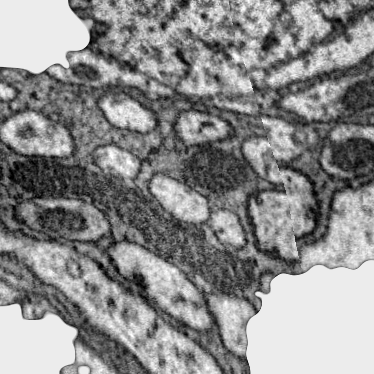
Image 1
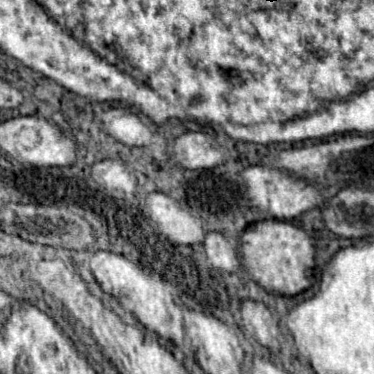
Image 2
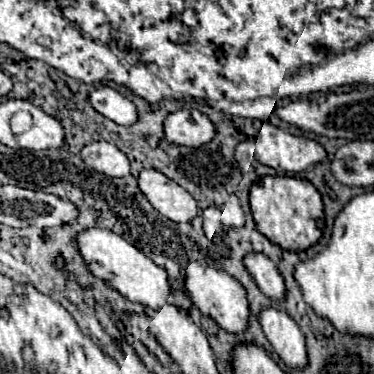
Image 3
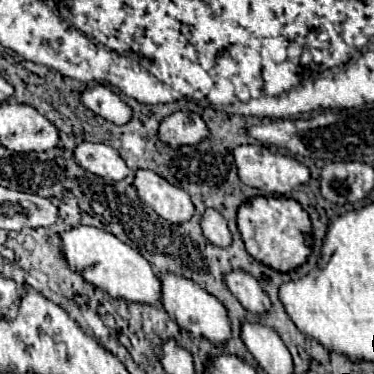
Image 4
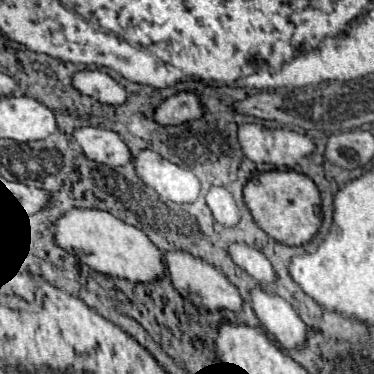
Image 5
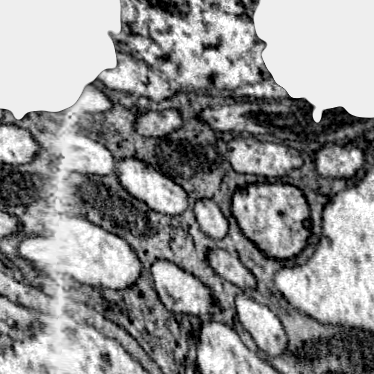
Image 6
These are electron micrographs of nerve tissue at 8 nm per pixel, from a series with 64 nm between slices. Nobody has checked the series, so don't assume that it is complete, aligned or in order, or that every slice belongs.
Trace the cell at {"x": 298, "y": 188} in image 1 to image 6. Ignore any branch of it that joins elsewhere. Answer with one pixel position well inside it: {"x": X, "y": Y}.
{"x": 275, "y": 216}

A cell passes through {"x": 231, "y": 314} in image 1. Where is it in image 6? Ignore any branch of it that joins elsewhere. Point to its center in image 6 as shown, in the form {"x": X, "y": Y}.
{"x": 183, "y": 293}

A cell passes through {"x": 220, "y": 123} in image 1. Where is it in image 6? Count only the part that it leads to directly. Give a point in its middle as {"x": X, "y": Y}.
{"x": 149, "y": 125}

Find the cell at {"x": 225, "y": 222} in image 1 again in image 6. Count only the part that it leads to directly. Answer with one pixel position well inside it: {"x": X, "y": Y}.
{"x": 210, "y": 217}

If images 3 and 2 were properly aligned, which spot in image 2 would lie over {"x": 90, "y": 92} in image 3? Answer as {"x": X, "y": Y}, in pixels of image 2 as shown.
{"x": 95, "y": 112}

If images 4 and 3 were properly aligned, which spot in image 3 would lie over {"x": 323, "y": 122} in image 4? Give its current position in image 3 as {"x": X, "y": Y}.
{"x": 333, "y": 104}

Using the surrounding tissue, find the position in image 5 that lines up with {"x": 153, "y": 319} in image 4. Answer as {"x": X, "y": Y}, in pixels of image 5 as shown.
{"x": 171, "y": 299}

